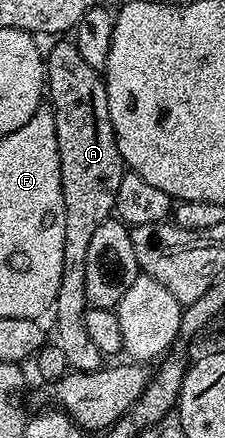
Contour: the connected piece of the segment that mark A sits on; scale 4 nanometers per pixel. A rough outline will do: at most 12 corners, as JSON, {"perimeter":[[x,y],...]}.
{"perimeter":[[62,37],[45,56],[64,193],[53,346],[100,371],[84,268],[124,173],[103,76]]}

